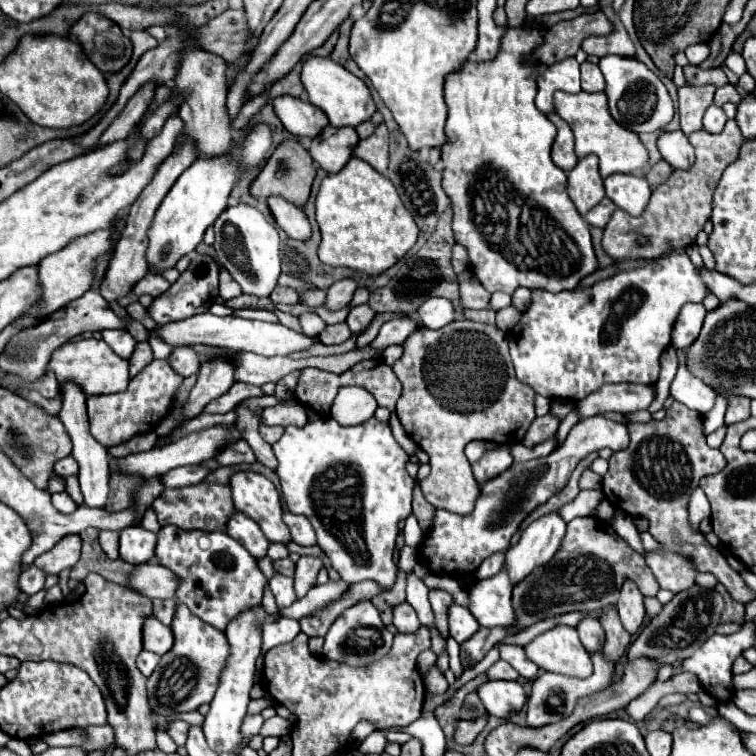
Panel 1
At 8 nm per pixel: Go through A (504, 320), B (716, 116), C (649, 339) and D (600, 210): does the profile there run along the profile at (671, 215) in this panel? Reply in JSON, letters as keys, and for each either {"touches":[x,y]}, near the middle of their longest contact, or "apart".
{"A":"apart","B":{"touches":[716,133]},"C":{"touches":[668,253]},"D":{"touches":[610,218]}}

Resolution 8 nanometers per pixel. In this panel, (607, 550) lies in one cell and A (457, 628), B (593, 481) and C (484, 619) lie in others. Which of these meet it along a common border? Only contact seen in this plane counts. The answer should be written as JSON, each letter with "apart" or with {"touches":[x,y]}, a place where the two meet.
{"A":{"touches":[471,636]},"B":"apart","C":{"touches":[513,613]}}

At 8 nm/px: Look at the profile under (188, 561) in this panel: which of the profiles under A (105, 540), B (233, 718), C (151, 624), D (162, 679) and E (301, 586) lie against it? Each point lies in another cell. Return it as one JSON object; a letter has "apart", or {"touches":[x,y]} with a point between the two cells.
{"A":"apart","B":{"touches":[241,612]},"C":"apart","D":{"touches":[199,616]},"E":"apart"}

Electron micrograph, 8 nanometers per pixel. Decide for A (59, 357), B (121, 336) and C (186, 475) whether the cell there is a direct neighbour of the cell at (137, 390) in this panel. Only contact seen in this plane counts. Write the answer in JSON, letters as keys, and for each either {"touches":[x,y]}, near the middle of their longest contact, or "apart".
{"A":{"touches":[111,393]},"B":"apart","C":"apart"}

